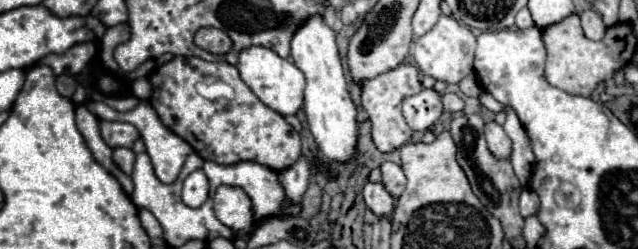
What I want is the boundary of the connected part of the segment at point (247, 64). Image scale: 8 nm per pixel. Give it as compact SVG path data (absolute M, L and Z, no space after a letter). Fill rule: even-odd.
M250 46L248 50L240 52L236 64L240 78L248 84L248 88L272 110L282 116L296 114L302 106L302 92L304 92L304 74L286 58L280 58L274 50L264 46Z

